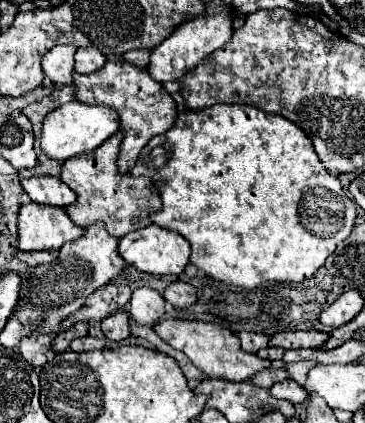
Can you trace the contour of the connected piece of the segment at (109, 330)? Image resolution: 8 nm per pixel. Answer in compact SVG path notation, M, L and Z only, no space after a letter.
M116 311L116 313L108 315L106 319L102 319L102 333L110 341L124 341L130 335L128 313L126 311Z

